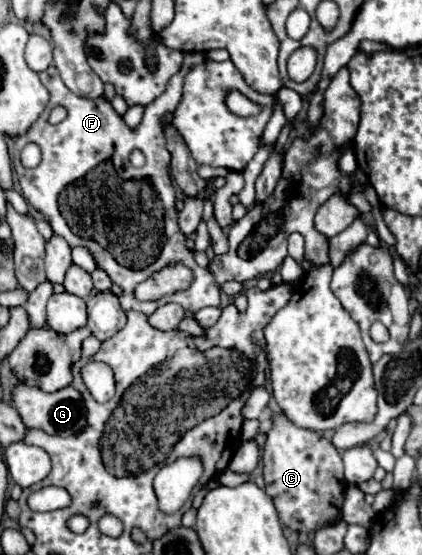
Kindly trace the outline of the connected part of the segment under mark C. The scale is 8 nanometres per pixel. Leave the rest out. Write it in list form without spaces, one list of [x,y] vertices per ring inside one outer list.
[[[283,413],[273,415],[273,427],[267,433],[261,459],[265,491],[273,499],[279,521],[285,527],[309,533],[341,519],[341,505],[347,491],[347,483],[343,483],[343,461],[333,443],[321,433],[297,427]]]

